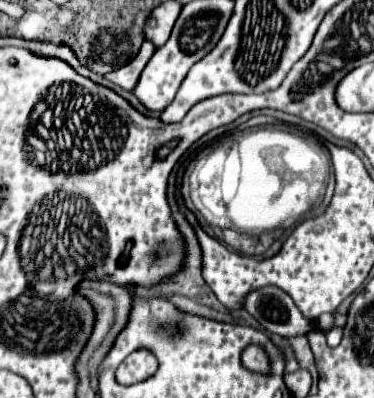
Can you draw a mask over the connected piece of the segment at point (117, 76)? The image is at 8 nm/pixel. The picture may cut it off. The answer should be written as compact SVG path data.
M145 41L143 47L141 47L141 51L137 53L137 57L129 65L125 65L125 67L121 67L117 71L111 71L105 77L109 81L125 87L125 89L135 89L135 85L137 85L137 81L139 81L139 77L141 77L141 73L145 69L145 65L147 65L147 61L151 59L153 53L155 53L155 45L151 41Z

